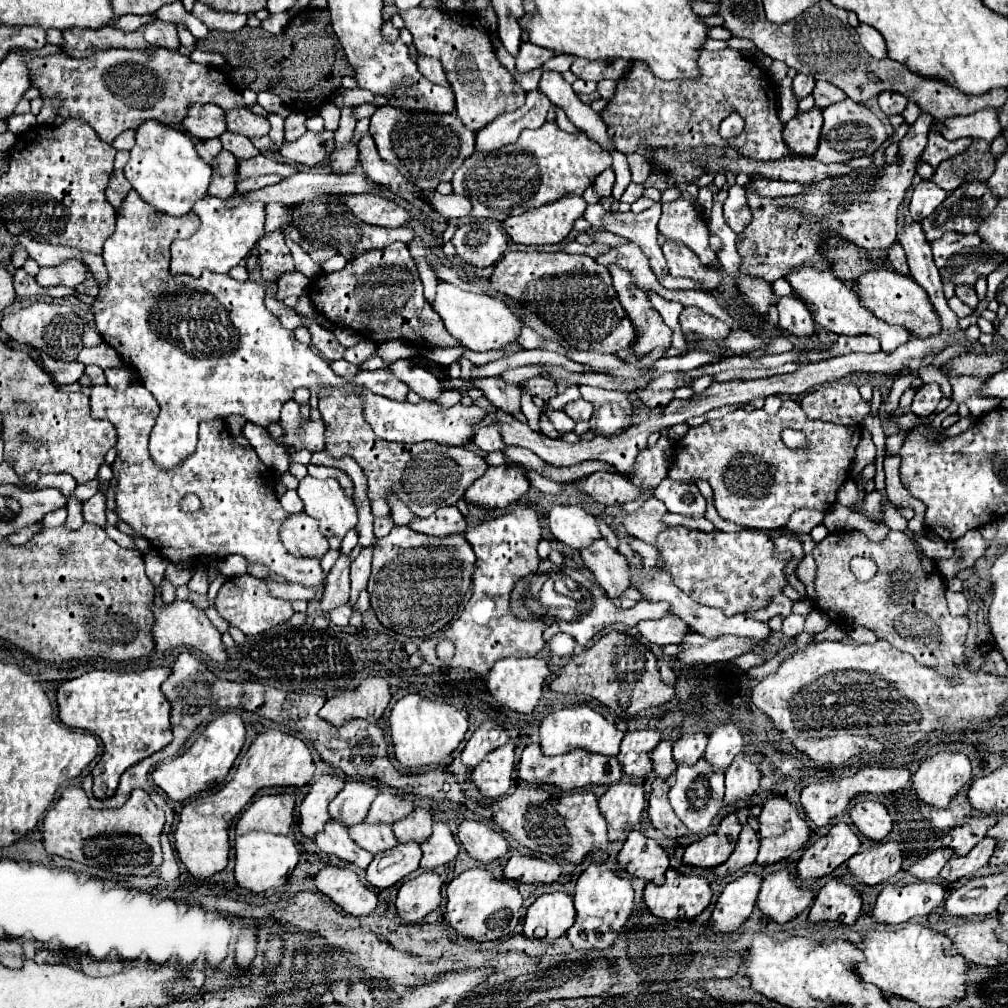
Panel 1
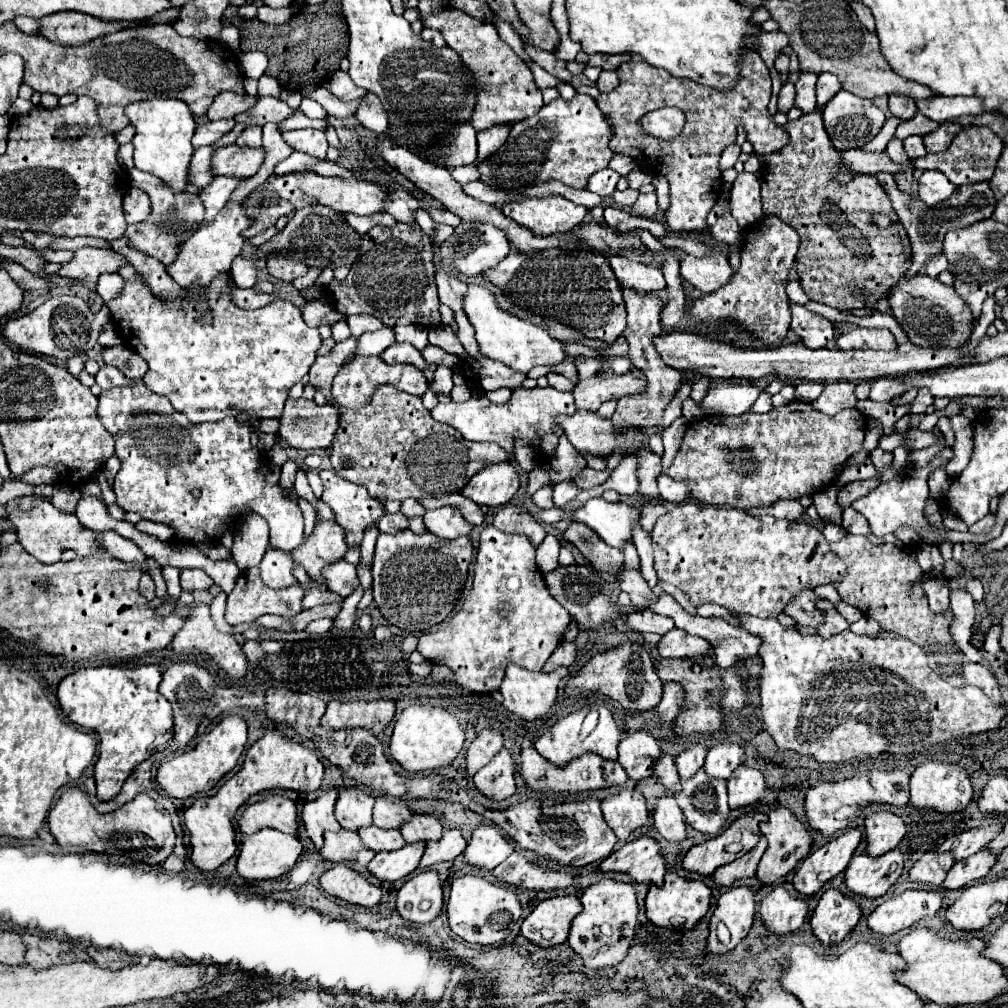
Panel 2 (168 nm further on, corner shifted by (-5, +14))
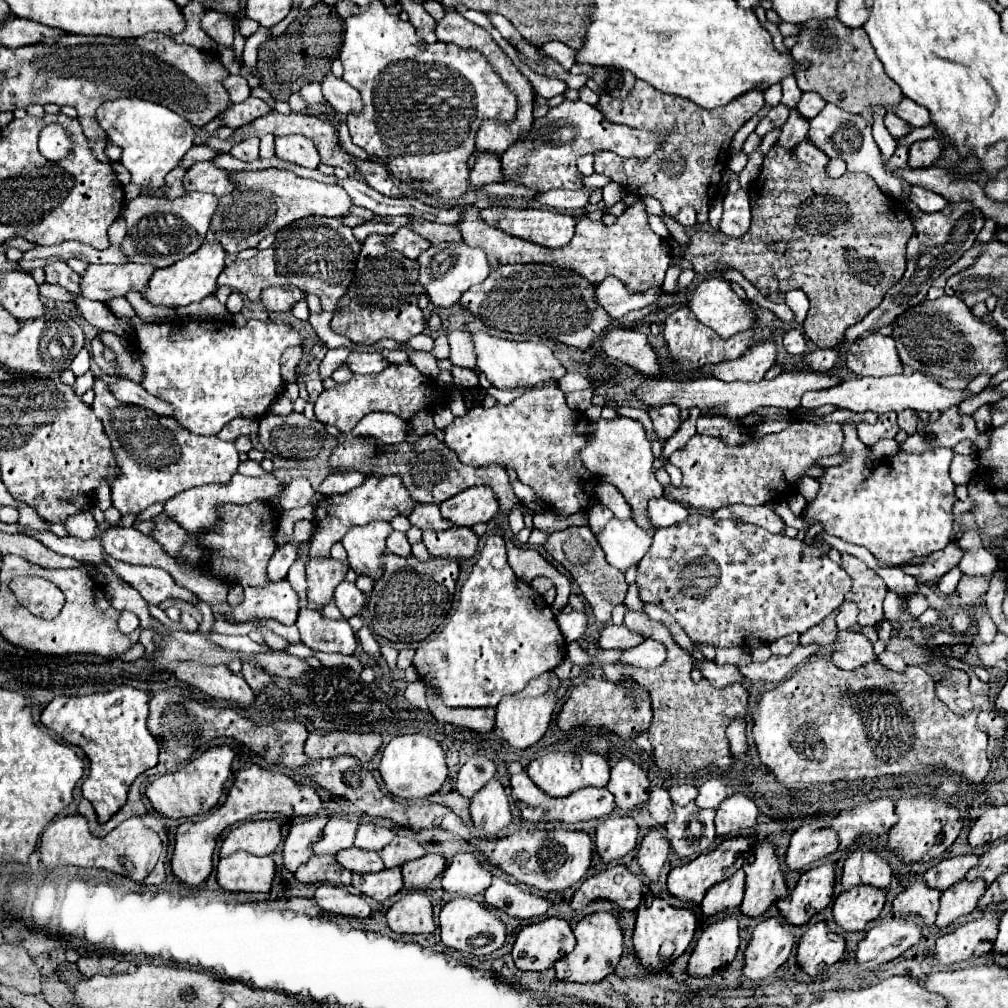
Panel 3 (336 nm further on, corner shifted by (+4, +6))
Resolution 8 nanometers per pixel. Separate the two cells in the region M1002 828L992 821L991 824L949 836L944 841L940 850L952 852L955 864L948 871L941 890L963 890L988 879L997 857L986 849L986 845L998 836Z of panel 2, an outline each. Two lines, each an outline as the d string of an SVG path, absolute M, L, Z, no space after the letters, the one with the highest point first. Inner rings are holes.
M992 821L991 824L986 823L979 828L949 836L940 850L952 852L953 860L955 863L959 863L974 856L979 850L983 850L991 840L998 836L1002 828L1000 824Z
M988 849L979 850L974 856L955 863L948 871L941 890L963 890L988 879L991 868L996 865L997 857Z

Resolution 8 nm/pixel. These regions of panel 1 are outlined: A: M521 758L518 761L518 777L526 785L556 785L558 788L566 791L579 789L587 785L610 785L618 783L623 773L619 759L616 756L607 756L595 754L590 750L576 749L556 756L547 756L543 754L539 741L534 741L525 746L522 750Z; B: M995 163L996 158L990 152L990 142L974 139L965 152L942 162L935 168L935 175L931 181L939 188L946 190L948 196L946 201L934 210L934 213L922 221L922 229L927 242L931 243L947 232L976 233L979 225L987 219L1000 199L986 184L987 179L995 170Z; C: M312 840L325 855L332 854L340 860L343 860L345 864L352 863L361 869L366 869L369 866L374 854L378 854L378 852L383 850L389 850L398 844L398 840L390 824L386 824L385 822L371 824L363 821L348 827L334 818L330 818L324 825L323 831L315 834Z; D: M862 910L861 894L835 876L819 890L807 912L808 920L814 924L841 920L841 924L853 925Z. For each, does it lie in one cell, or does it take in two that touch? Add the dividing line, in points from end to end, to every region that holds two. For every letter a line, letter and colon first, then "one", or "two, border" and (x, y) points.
A: one
B: two, border (985, 181), (976, 178), (964, 182), (947, 192)
C: two, border (349, 827), (348, 833), (350, 837), (358, 845), (373, 854)
D: one

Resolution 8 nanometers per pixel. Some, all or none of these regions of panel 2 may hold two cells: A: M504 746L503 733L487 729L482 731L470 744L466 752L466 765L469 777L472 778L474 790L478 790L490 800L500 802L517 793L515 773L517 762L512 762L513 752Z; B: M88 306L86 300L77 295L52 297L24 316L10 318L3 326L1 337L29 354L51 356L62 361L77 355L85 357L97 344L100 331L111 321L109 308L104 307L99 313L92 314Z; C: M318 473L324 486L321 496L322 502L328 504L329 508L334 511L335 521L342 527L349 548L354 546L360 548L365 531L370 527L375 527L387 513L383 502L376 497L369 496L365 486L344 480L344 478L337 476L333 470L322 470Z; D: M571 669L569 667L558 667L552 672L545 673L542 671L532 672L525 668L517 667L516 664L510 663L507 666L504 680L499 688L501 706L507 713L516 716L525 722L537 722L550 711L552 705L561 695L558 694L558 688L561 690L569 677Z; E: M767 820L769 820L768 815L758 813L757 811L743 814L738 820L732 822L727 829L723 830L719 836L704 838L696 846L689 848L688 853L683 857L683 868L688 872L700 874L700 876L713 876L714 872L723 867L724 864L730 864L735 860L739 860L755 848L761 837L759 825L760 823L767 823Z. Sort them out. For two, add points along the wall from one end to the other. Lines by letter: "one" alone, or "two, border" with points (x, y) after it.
A: two, border (503, 747), (487, 763), (471, 777)
B: one
C: one
D: one
E: one

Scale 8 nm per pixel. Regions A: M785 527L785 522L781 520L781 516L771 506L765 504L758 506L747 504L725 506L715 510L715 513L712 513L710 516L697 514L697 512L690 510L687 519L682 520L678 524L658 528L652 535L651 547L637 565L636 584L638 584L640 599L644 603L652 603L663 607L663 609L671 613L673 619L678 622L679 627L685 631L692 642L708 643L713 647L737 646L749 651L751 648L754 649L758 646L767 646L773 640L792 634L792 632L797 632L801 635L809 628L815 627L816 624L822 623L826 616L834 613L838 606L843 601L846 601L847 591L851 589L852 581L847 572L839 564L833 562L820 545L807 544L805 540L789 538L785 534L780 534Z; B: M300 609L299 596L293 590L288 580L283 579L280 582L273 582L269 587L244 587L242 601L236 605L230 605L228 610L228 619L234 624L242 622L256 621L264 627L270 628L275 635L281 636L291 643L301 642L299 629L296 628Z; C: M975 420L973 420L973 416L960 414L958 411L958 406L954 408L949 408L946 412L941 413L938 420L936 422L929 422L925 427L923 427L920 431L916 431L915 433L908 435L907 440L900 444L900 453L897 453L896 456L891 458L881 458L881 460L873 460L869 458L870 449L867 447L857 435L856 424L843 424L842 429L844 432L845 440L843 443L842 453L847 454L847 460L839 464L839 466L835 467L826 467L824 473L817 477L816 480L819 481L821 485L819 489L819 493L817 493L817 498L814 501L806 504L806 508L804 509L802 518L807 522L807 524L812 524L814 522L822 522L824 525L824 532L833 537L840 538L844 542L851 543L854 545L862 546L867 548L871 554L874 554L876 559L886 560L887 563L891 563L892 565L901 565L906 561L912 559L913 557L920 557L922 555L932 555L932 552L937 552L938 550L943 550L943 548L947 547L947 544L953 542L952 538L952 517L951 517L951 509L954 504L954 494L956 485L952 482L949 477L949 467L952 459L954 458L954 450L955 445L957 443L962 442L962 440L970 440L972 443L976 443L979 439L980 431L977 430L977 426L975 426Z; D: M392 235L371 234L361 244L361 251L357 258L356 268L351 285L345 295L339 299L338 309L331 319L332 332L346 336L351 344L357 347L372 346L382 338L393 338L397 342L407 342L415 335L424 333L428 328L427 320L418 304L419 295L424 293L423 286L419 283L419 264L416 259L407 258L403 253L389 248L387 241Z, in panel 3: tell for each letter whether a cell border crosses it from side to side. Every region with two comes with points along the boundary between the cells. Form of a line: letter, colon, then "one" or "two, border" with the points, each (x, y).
A: two, border (711, 515), (717, 518), (752, 523), (764, 527), (772, 533), (779, 533)
B: two, border (257, 621), (259, 619), (272, 618), (285, 625), (294, 624)
C: two, border (952, 449), (936, 447), (921, 453), (900, 451)
D: one

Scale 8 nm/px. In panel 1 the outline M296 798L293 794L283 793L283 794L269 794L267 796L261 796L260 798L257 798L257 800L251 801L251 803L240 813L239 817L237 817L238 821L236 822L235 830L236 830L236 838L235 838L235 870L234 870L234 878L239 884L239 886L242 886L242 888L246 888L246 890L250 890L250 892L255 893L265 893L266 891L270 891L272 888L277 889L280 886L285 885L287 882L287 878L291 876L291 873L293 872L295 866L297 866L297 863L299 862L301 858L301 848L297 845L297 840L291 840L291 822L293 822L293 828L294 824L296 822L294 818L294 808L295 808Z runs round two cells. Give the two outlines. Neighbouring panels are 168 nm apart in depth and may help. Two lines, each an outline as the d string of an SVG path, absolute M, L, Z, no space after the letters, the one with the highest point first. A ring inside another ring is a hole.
M283 793L283 794L269 794L267 796L261 796L257 800L251 801L251 803L240 813L237 817L235 830L236 834L246 834L253 830L261 830L267 832L273 832L274 834L291 834L291 822L294 824L296 822L294 818L294 808L295 808L296 798L293 794Z
M261 830L237 835L234 843L234 878L237 884L255 893L265 893L285 885L301 858L301 848L297 845L297 840L291 840L291 837L291 834L274 834Z

